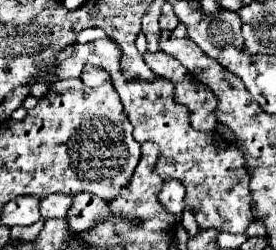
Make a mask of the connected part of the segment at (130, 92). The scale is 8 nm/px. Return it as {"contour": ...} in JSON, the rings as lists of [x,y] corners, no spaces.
{"contour":[[[103,37],[85,45],[73,43],[65,47],[55,57],[57,65],[51,71],[39,71],[35,81],[55,83],[69,77],[79,77],[87,63],[103,67],[112,77],[113,86],[117,89],[123,105],[125,115],[129,117],[131,125],[135,127],[133,137],[143,141],[153,141],[159,145],[159,159],[155,163],[155,173],[161,179],[177,179],[185,185],[185,205],[193,211],[199,229],[219,229],[227,233],[245,233],[247,225],[253,221],[251,213],[251,193],[249,193],[249,173],[245,169],[245,161],[235,143],[225,141],[215,131],[201,133],[195,131],[189,123],[189,111],[185,105],[175,103],[175,85],[165,81],[163,77],[155,79],[153,83],[145,81],[131,81],[123,77],[119,69],[121,49],[111,37]]]}

